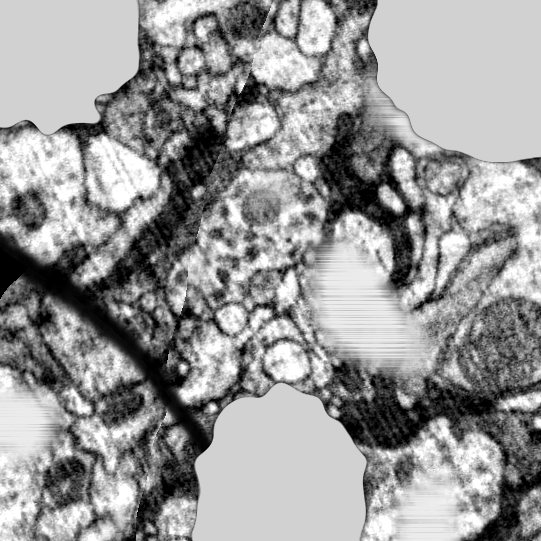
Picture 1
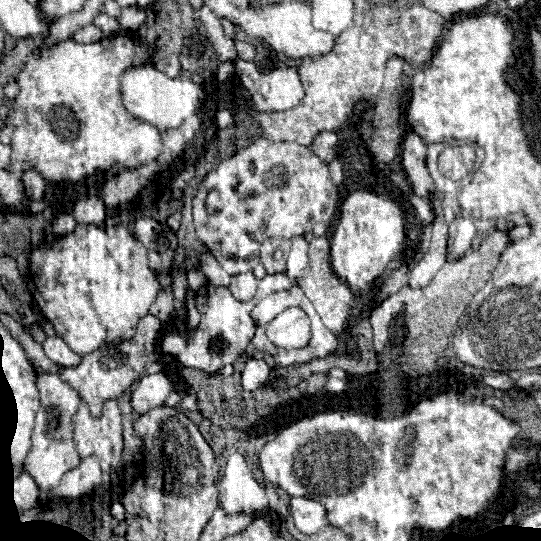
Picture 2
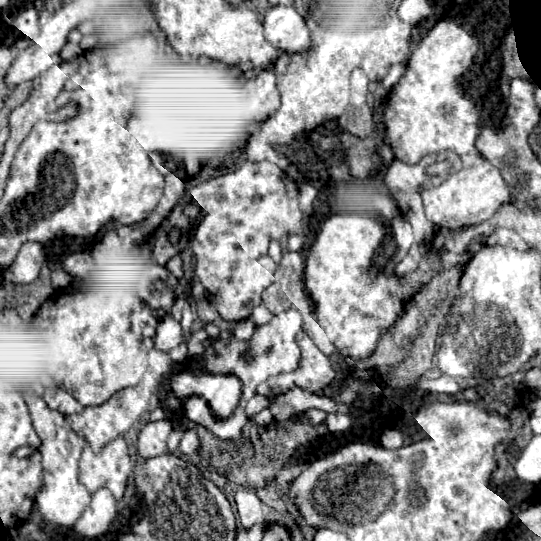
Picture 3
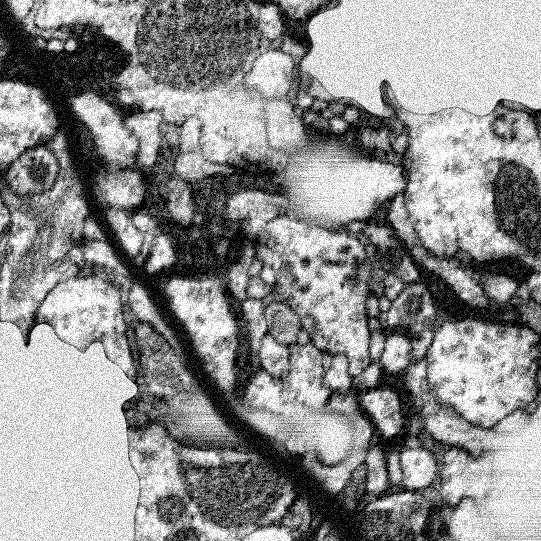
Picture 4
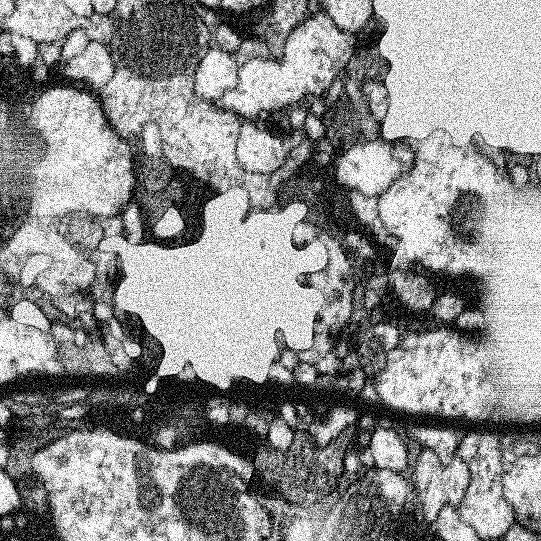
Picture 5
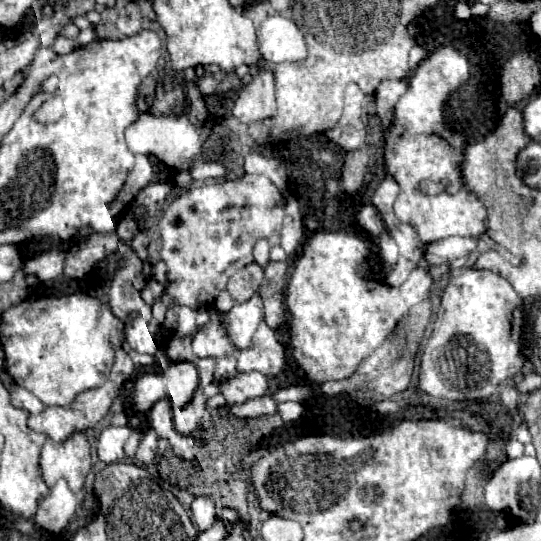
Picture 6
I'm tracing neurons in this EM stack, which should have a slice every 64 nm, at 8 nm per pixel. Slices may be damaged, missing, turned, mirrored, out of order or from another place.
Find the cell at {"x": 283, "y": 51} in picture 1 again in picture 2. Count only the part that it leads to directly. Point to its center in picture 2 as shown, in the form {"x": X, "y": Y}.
{"x": 287, "y": 27}

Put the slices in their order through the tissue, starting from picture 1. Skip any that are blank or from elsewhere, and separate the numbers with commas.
1, 2, 5, 3, 6, 4

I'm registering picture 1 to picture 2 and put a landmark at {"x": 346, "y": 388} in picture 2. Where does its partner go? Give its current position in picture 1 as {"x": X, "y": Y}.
{"x": 344, "y": 416}

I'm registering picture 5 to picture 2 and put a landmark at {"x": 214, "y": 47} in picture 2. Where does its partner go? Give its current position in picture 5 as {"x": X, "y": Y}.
{"x": 329, "y": 110}

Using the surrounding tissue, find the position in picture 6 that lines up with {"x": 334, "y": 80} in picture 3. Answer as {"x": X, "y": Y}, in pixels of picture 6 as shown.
{"x": 330, "y": 93}

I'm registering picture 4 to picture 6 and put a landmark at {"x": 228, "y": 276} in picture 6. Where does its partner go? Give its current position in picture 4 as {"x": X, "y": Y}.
{"x": 302, "y": 315}

